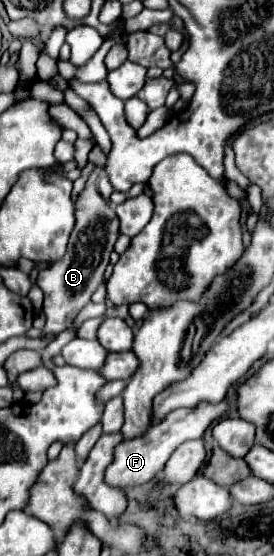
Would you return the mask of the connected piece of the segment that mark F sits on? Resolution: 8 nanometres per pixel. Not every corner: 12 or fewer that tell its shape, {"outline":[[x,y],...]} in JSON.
{"outline":[[227,400],[177,408],[143,438],[121,442],[105,484],[151,482],[175,448],[203,438]]}

